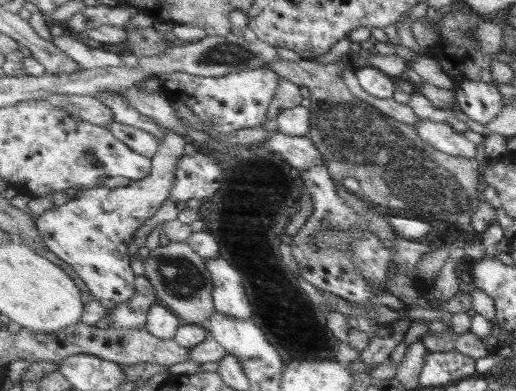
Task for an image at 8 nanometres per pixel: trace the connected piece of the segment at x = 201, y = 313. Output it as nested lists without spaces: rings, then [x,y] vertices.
[[[171,242],[167,246],[159,246],[146,259],[145,267],[145,275],[155,286],[159,303],[168,306],[185,323],[203,325],[215,315],[217,308],[213,274],[206,259],[199,255],[189,242]]]

